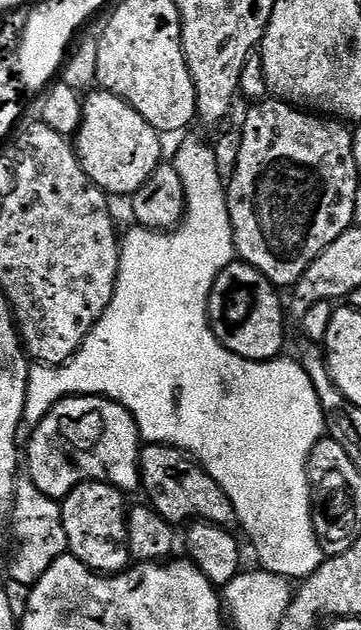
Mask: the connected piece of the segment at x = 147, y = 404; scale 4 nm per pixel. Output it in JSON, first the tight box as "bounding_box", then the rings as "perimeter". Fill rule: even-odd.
{"bounding_box":[24,138,327,580],"perimeter":[[[189,138],[181,147],[177,150],[177,155],[171,158],[171,164],[179,172],[179,180],[183,180],[183,192],[185,193],[185,219],[174,230],[166,230],[164,232],[159,230],[146,230],[145,227],[134,225],[133,230],[124,231],[123,237],[120,239],[119,245],[121,247],[121,259],[119,260],[119,272],[117,273],[117,283],[115,284],[115,292],[113,293],[113,299],[111,304],[103,312],[103,316],[97,323],[94,324],[93,330],[88,336],[83,340],[80,350],[73,355],[69,361],[64,362],[61,366],[46,366],[44,364],[33,364],[29,368],[29,383],[27,384],[27,396],[25,397],[25,417],[24,421],[28,423],[30,427],[35,427],[41,423],[47,416],[47,412],[51,412],[51,408],[56,402],[62,402],[65,398],[72,398],[74,396],[104,396],[111,399],[113,402],[118,402],[123,408],[127,408],[133,414],[134,420],[137,421],[137,427],[141,433],[141,441],[145,444],[152,444],[155,446],[173,446],[177,450],[182,450],[183,453],[191,455],[194,460],[201,465],[215,480],[215,484],[219,484],[219,488],[223,488],[223,492],[227,492],[227,496],[231,500],[231,504],[235,504],[235,512],[237,513],[237,520],[240,529],[243,531],[245,529],[245,534],[247,537],[253,541],[253,546],[257,549],[257,558],[264,569],[269,570],[271,573],[277,573],[281,577],[285,577],[288,580],[304,580],[310,578],[311,575],[321,567],[323,561],[323,555],[321,552],[321,545],[317,539],[317,533],[313,527],[313,491],[309,489],[309,457],[311,452],[315,448],[315,444],[321,441],[322,438],[326,437],[327,429],[325,422],[325,413],[319,402],[319,396],[315,394],[315,388],[311,384],[311,376],[307,376],[307,372],[301,367],[300,361],[293,360],[293,362],[288,362],[285,356],[275,358],[272,362],[252,362],[247,360],[243,356],[235,356],[231,351],[228,350],[221,343],[219,339],[215,336],[215,332],[209,326],[209,297],[211,296],[211,288],[215,284],[215,280],[219,276],[219,272],[223,272],[223,268],[227,268],[227,264],[231,264],[235,261],[235,247],[233,244],[233,225],[231,224],[231,216],[229,215],[229,200],[227,197],[227,186],[226,183],[221,181],[219,176],[219,168],[215,168],[215,156],[213,155],[212,145],[207,141],[200,142],[197,138]]]}

